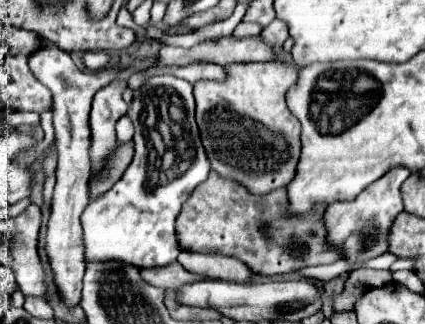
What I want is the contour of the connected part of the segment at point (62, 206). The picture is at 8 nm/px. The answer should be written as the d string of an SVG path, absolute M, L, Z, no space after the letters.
M42 41L38 51L28 57L30 71L42 81L54 97L54 129L56 129L56 147L58 147L58 169L56 169L56 187L52 195L52 215L48 221L46 249L50 257L50 267L54 273L54 281L60 289L60 297L66 305L78 305L84 277L84 247L82 247L82 225L80 215L90 203L90 105L92 97L98 89L108 85L116 71L104 69L98 73L82 73L72 57L54 47L50 41Z

